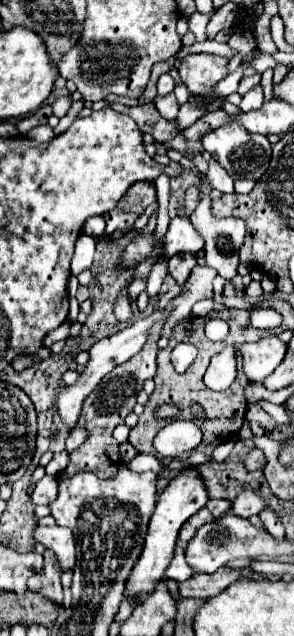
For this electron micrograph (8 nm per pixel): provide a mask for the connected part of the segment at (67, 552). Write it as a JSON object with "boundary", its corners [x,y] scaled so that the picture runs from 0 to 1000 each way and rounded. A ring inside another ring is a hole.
{"boundary":[[[126,825],[112,832],[112,847],[194,869],[194,879],[201,879],[214,898],[228,898],[255,888],[255,847],[248,847],[241,835],[228,835],[221,829],[201,829],[201,825],[139,829],[139,825]]]}

